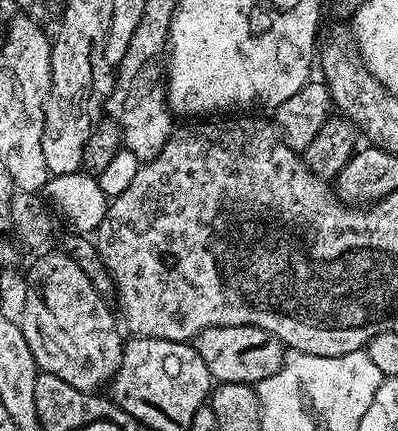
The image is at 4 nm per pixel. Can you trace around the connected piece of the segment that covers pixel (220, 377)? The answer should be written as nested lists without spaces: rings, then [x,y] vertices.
[[[255,325],[212,327],[199,333],[192,342],[194,349],[204,359],[211,378],[218,383],[244,383],[257,386],[258,382],[276,375],[286,362],[288,350],[276,335]]]

